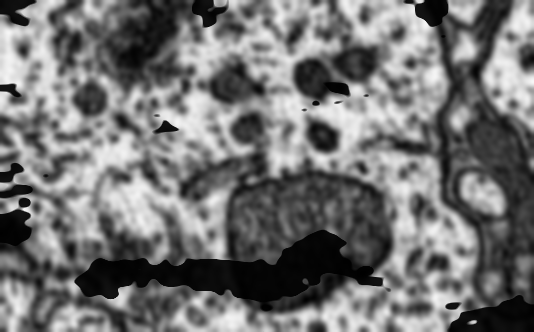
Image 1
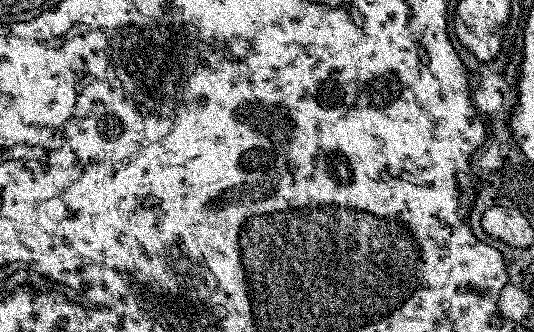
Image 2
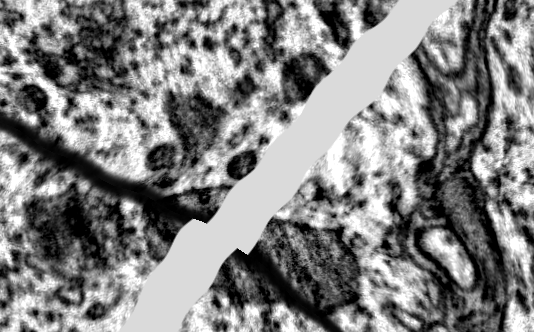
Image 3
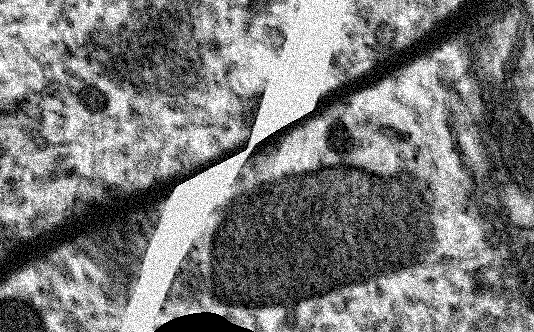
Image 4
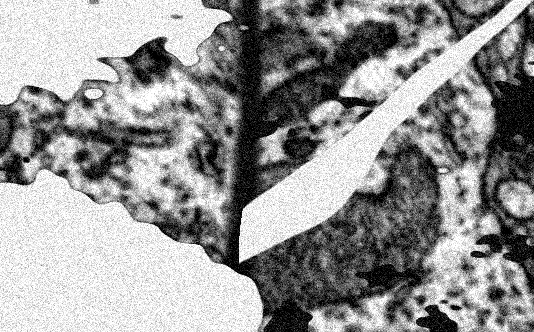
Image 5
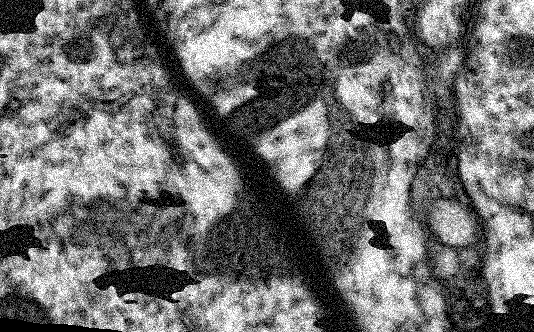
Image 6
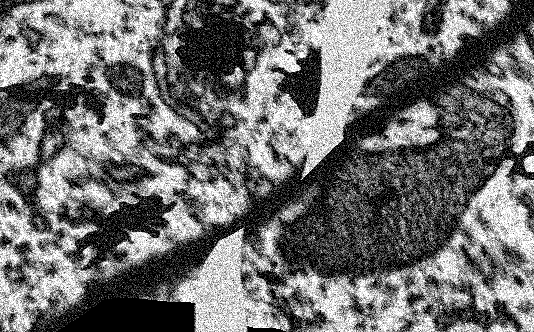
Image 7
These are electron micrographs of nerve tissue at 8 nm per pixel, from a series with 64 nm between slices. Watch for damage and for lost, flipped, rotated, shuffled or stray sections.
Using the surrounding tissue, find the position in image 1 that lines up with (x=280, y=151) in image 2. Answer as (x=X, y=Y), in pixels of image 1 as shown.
(x=270, y=127)

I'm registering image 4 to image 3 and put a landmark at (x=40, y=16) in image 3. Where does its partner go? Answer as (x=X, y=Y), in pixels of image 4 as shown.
(x=93, y=7)

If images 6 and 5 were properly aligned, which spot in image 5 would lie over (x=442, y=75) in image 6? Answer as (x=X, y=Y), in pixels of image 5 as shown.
(x=507, y=56)

